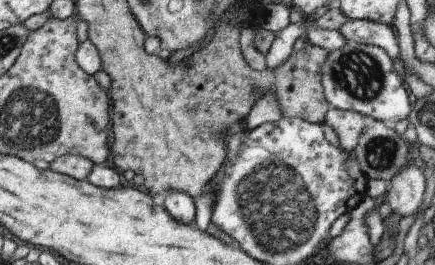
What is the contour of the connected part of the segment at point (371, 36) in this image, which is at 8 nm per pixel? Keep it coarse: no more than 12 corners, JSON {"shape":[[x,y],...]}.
{"shape":[[347,19],[337,32],[346,41],[379,46],[401,60],[394,29]]}

